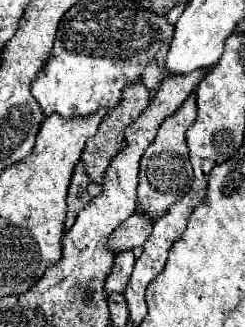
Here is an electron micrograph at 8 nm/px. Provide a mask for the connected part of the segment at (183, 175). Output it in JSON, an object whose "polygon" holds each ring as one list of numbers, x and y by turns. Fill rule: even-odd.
{"polygon":[[195,92,181,104,175,114,165,118,161,124,153,144,145,150,139,162,139,208,143,214,157,220,171,204,179,202,191,188,193,182,193,170,189,162,189,150,185,144,185,132,197,118,197,106,195,106]]}

